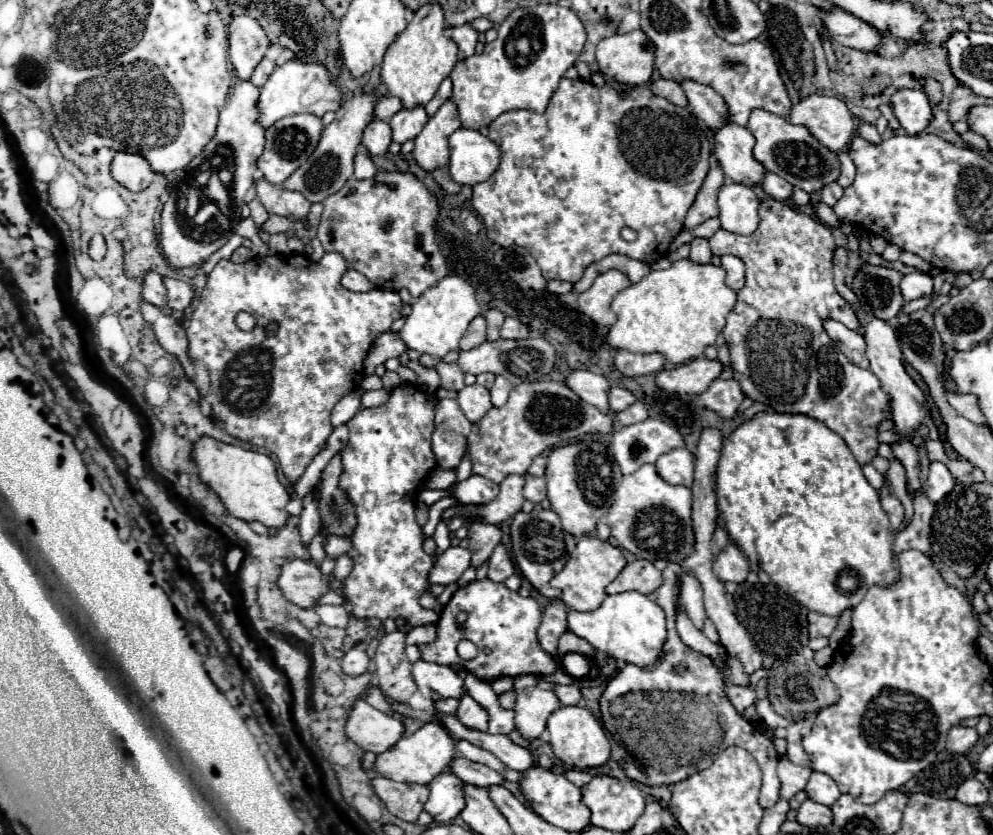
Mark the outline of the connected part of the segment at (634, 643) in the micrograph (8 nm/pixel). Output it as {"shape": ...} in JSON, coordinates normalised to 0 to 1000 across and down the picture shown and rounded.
{"shape":[[[627,709],[619,714],[611,714],[609,721],[595,733],[573,733],[573,754],[583,764],[589,764],[599,778],[619,788],[621,793],[641,795],[641,798],[658,798],[672,766],[670,752],[670,733],[658,719],[644,709]]]}

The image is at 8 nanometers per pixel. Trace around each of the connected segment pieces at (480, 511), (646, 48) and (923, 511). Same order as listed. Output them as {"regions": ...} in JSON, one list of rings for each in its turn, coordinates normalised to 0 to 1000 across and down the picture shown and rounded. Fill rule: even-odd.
{"regions":[[[[515,568],[505,577],[505,589],[503,594],[490,604],[490,606],[466,606],[466,608],[452,608],[444,616],[444,623],[456,620],[460,613],[466,616],[476,616],[478,623],[492,625],[492,628],[505,628],[509,623],[515,623],[521,613],[525,613],[525,606],[529,601],[527,596],[527,582],[529,582],[529,570]]],[[[646,34],[631,41],[617,41],[613,46],[607,46],[601,55],[599,67],[603,74],[603,86],[609,93],[621,96],[625,101],[648,103],[656,96],[656,89],[660,81],[660,53],[654,48],[654,43]]],[[[923,592],[919,596],[921,604],[921,618],[915,630],[911,630],[901,642],[901,661],[909,661],[915,656],[927,659],[932,663],[938,661],[936,637],[938,637],[938,618],[940,618],[940,604],[934,599],[932,592]]]]}

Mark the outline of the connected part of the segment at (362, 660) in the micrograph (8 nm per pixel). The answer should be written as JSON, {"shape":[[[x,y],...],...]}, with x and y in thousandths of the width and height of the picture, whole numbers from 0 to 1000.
{"shape":[[[358,774],[345,788],[345,805],[349,810],[364,810],[364,807],[368,807],[372,802],[372,793],[374,790],[372,790],[370,781],[364,778],[362,774]]]}

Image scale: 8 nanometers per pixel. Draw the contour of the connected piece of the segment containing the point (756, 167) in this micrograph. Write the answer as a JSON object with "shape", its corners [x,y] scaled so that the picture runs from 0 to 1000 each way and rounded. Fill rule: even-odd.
{"shape":[[[730,149],[720,158],[720,187],[736,218],[764,225],[772,201],[758,184],[760,163],[742,149]]]}

